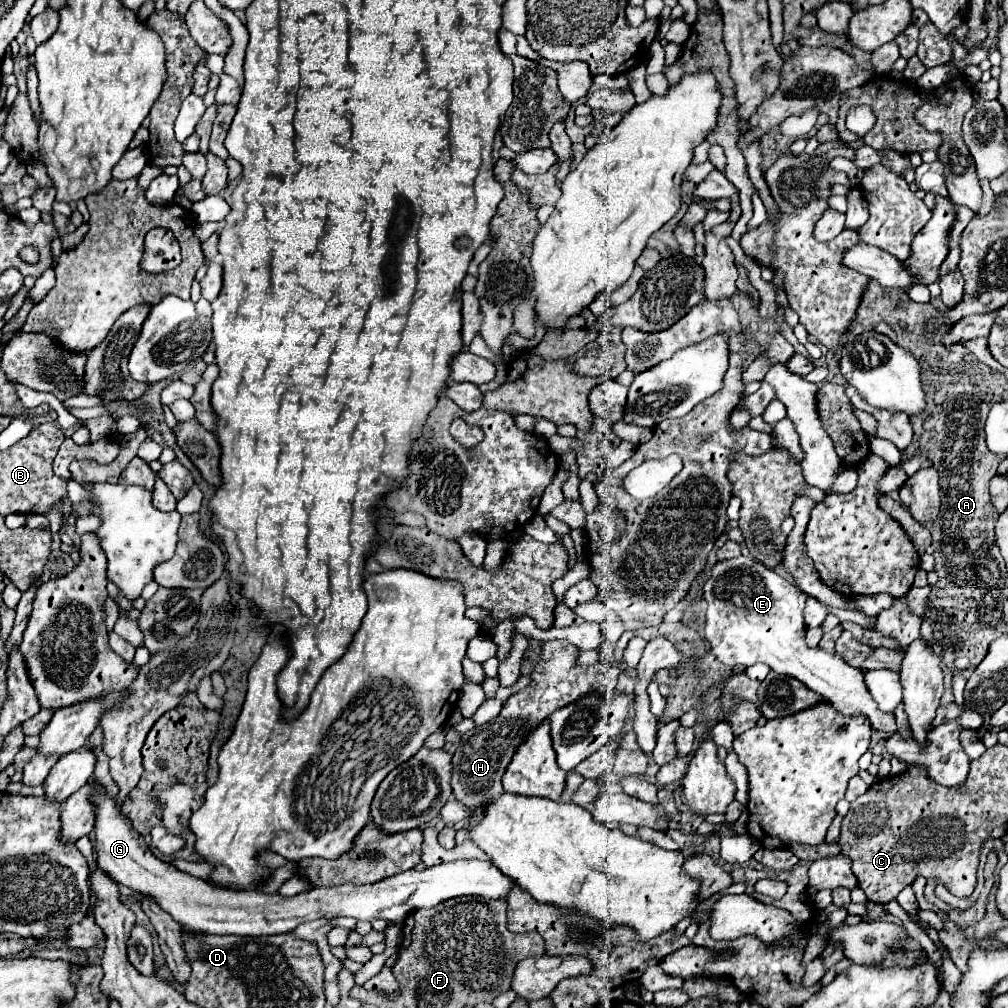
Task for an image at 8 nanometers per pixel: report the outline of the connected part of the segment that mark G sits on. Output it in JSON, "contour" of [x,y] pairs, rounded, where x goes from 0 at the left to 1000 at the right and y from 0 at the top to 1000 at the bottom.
{"contour":[[[94,788],[92,794],[96,798],[94,835],[98,861],[102,861],[114,875],[130,881],[132,885],[152,891],[180,919],[188,919],[201,927],[267,929],[289,925],[305,913],[332,909],[348,909],[362,915],[366,915],[368,911],[396,915],[412,903],[430,901],[432,897],[451,889],[481,889],[489,893],[503,891],[503,887],[511,879],[511,875],[497,863],[493,863],[485,853],[451,853],[438,855],[434,859],[422,861],[420,865],[404,863],[362,879],[340,877],[330,881],[311,881],[291,891],[261,887],[255,883],[235,885],[233,881],[215,881],[215,877],[207,877],[207,873],[193,871],[186,865],[176,863],[172,857],[158,853],[142,835],[142,831],[130,821],[130,815],[124,812],[124,808],[116,804],[112,792],[108,792],[106,788]]]}

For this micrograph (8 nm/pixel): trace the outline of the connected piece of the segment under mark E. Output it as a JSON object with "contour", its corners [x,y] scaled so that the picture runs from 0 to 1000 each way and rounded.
{"contour":[[[743,550],[713,556],[707,560],[705,573],[699,579],[699,595],[699,635],[705,639],[705,647],[713,657],[737,663],[757,657],[771,669],[795,675],[801,683],[822,694],[832,706],[858,708],[864,714],[864,720],[876,726],[890,724],[888,710],[874,706],[870,696],[862,690],[852,663],[838,659],[830,649],[801,643],[797,617],[801,589],[781,577],[775,569],[749,558]]]}

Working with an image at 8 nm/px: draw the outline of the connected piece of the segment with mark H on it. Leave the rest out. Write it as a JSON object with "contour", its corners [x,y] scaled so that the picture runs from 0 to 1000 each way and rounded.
{"contour":[[[563,635],[541,637],[539,649],[535,651],[535,657],[531,659],[531,663],[527,667],[527,679],[523,683],[519,683],[517,687],[513,687],[511,690],[507,690],[499,698],[499,704],[491,714],[459,728],[457,738],[449,748],[447,780],[449,780],[449,788],[463,802],[477,806],[479,798],[483,798],[485,794],[493,792],[499,786],[497,770],[499,770],[511,742],[519,736],[519,732],[537,714],[541,714],[551,704],[570,696],[572,692],[580,690],[586,685],[598,685],[602,688],[606,688],[610,685],[612,671],[616,665],[610,661],[604,661],[600,657],[592,657],[588,661],[574,661],[572,659],[574,649],[576,649],[576,645]]]}

